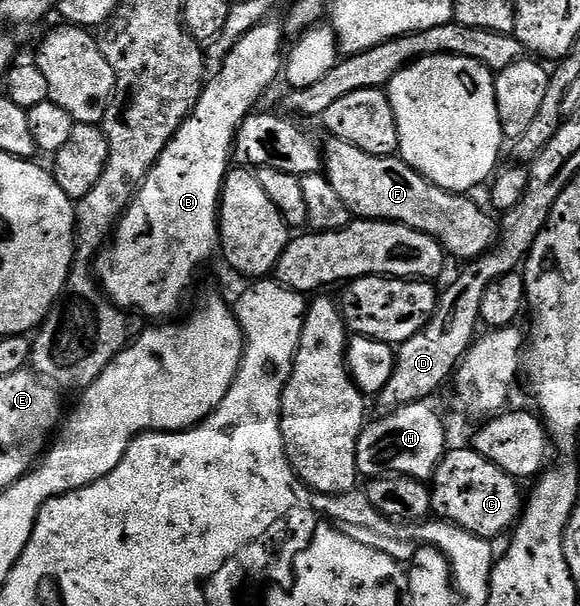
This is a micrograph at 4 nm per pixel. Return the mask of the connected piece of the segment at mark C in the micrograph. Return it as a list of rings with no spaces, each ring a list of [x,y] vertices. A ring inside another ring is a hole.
[[[472,446],[450,447],[437,463],[431,477],[433,512],[442,521],[454,524],[484,540],[492,541],[516,525],[523,511],[523,488],[511,474],[499,470]]]

